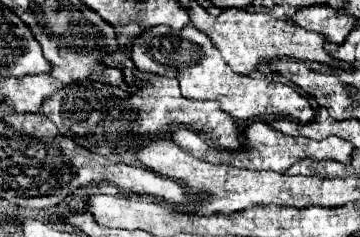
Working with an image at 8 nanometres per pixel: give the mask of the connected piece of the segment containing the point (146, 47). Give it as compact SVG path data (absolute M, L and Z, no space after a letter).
M154 26L150 30L144 30L132 42L130 58L138 70L176 78L180 82L184 98L216 100L220 102L222 110L238 120L258 116L290 116L296 122L306 124L314 118L314 110L308 98L300 96L292 86L284 86L282 82L274 82L268 78L254 80L250 76L234 74L230 66L226 66L226 62L222 60L218 48L210 42L210 38L190 26L182 30L174 30L170 26Z

